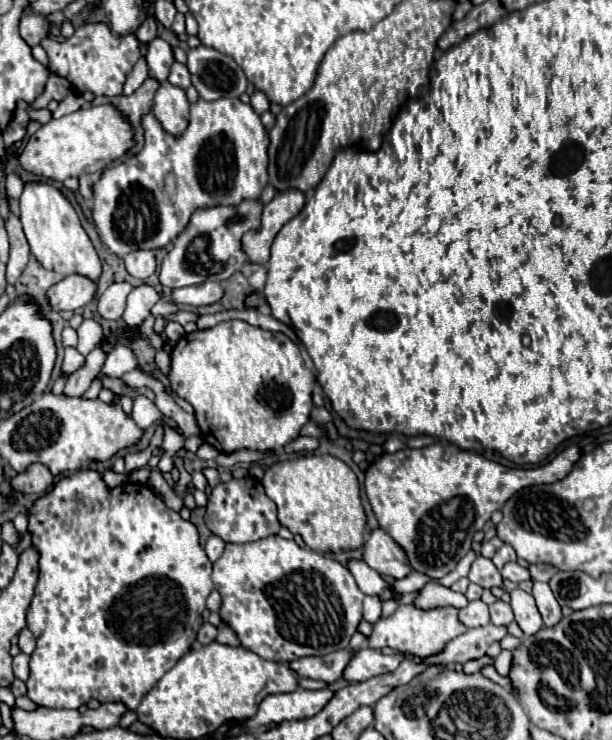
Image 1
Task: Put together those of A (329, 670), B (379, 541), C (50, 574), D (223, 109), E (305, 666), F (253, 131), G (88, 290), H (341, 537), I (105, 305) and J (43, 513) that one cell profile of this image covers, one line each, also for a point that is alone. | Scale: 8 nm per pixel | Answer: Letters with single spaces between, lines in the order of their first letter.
A E
B
C J
D F
G
H
I

